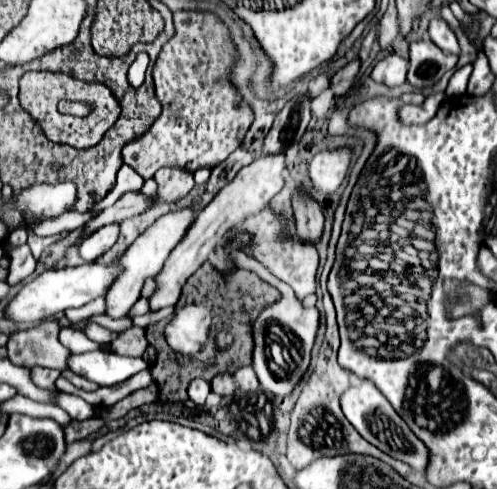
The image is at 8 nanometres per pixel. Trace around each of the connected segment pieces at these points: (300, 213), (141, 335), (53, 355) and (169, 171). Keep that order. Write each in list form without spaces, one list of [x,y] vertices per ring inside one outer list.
[[[303,191],[293,199],[293,215],[297,223],[297,235],[305,241],[317,241],[323,231],[323,211],[315,199],[307,199]]]
[[[131,325],[129,329],[125,329],[125,331],[119,333],[117,341],[113,341],[109,345],[109,349],[115,351],[117,355],[142,357],[147,346],[148,342],[145,337],[145,331],[141,327]]]
[[[43,321],[37,327],[17,331],[7,341],[7,351],[13,365],[21,367],[51,367],[51,369],[65,369],[67,363],[67,349],[59,345],[57,339],[59,323],[57,321]]]
[[[163,167],[155,173],[157,179],[157,205],[167,203],[167,201],[177,201],[181,199],[187,191],[193,189],[193,173],[181,167]]]

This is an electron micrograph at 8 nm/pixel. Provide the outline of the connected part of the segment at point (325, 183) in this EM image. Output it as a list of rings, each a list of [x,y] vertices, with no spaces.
[[[349,149],[317,153],[309,165],[309,177],[313,181],[313,187],[323,193],[335,193],[347,175],[349,161]]]

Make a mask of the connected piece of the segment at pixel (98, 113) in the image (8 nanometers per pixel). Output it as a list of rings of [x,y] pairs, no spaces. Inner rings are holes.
[[[29,71],[29,73],[25,73],[23,79],[21,79],[19,103],[43,127],[43,133],[49,137],[49,141],[71,145],[71,147],[77,147],[77,149],[97,145],[101,141],[101,137],[107,133],[107,129],[119,117],[119,103],[106,85],[75,81],[73,77],[69,77],[65,73],[51,73],[51,71]],[[63,99],[86,102],[92,107],[92,110],[87,117],[61,115],[57,111],[57,103]]]

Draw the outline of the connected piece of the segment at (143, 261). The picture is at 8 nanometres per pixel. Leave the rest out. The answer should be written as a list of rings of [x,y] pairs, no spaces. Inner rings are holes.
[[[181,209],[181,211],[171,211],[171,213],[167,213],[167,215],[163,215],[163,217],[159,217],[145,233],[141,233],[135,241],[133,241],[133,245],[125,251],[125,255],[121,257],[121,273],[119,273],[119,277],[115,279],[115,283],[113,283],[113,287],[109,289],[109,293],[107,293],[107,315],[111,315],[111,317],[127,317],[127,313],[131,311],[131,307],[137,303],[137,299],[141,297],[141,289],[143,289],[143,283],[149,279],[149,277],[155,277],[161,269],[163,269],[163,265],[165,265],[165,261],[167,261],[167,257],[169,257],[169,253],[175,249],[175,245],[185,237],[185,233],[187,233],[187,229],[191,227],[191,223],[193,223],[193,219],[195,219],[195,213],[193,213],[193,209]]]

